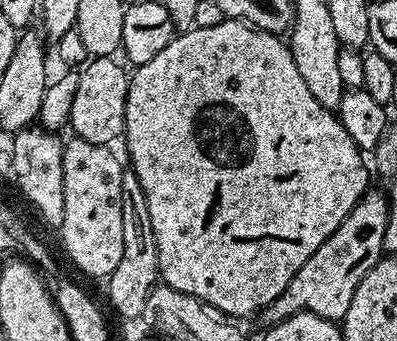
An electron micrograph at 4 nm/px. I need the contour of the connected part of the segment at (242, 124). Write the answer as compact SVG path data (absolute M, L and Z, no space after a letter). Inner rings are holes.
M226 18L218 22L218 26L191 28L189 32L173 35L172 41L150 62L139 65L131 73L126 94L126 118L124 119L123 139L128 140L128 156L132 159L131 171L136 173L138 182L142 182L142 190L146 190L146 206L150 206L150 219L154 225L154 238L158 238L159 279L174 290L182 290L182 294L190 294L202 302L210 302L227 316L255 317L257 313L268 307L282 290L298 274L302 262L322 246L338 230L338 226L354 210L364 193L369 191L368 168L364 165L362 149L346 134L339 115L333 109L322 106L306 82L302 82L302 74L298 74L298 66L294 66L292 49L284 44L279 35L263 32L261 28L253 28L243 20Z

